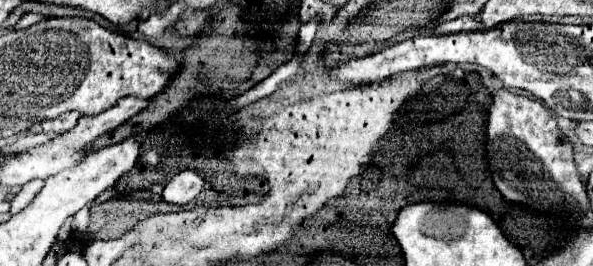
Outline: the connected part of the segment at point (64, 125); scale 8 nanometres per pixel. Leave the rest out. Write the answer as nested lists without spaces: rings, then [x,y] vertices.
[[[67,112],[67,114],[61,114],[59,118],[43,120],[37,130],[39,130],[39,132],[45,132],[45,134],[63,134],[63,132],[71,130],[71,128],[77,124],[79,118],[81,118],[81,114],[77,114],[77,112]]]

